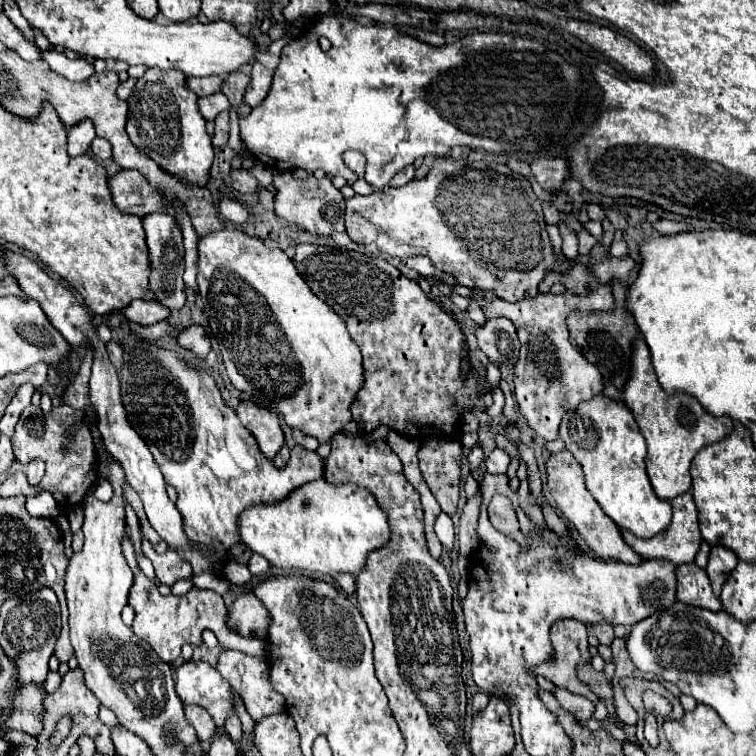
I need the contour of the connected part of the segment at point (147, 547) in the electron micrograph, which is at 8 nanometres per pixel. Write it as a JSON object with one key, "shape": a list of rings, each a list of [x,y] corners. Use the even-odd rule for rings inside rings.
{"shape":[[[142,537],[142,553],[152,561],[156,569],[156,577],[162,585],[172,585],[178,579],[190,579],[192,567],[190,563],[178,559],[178,553],[174,549],[168,549],[166,553],[156,553],[154,547]]]}

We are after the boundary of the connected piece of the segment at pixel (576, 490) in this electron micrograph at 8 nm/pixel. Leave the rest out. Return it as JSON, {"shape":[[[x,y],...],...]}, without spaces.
{"shape":[[[564,449],[560,453],[554,453],[548,459],[546,471],[548,471],[548,487],[550,487],[550,493],[552,493],[552,497],[554,497],[556,505],[558,505],[564,521],[568,521],[568,523],[574,525],[574,529],[580,533],[580,537],[586,541],[588,549],[594,555],[598,555],[602,559],[616,559],[616,561],[622,561],[622,563],[628,563],[628,565],[642,563],[642,557],[638,553],[634,553],[624,543],[624,539],[620,537],[620,531],[614,525],[614,521],[606,517],[606,513],[598,507],[598,503],[590,495],[590,491],[586,491],[580,463],[570,455],[568,449]]]}

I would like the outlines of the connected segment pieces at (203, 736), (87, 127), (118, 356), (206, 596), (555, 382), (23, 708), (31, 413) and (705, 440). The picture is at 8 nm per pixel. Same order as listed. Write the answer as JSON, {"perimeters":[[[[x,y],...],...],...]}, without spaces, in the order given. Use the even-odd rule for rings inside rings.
{"perimeters":[[[[186,705],[184,711],[186,711],[186,719],[194,725],[196,733],[198,733],[198,739],[208,743],[208,739],[212,739],[214,733],[216,733],[214,719],[210,719],[210,713],[202,711],[200,707],[194,707],[194,705]]],[[[80,121],[78,125],[68,129],[68,155],[70,157],[78,157],[88,153],[92,139],[96,137],[94,133],[94,125],[92,121]]],[[[110,341],[108,345],[106,345],[106,349],[108,349],[108,355],[110,355],[110,361],[112,361],[112,365],[118,369],[118,367],[122,367],[124,365],[124,359],[122,359],[122,347],[120,345],[116,345],[114,341]]],[[[122,537],[122,553],[124,553],[130,569],[134,571],[134,585],[130,589],[130,599],[128,599],[128,605],[136,611],[132,631],[136,637],[144,639],[158,653],[160,659],[164,659],[166,663],[172,663],[174,659],[180,657],[180,649],[184,643],[202,643],[202,633],[206,629],[214,631],[214,635],[218,637],[218,641],[224,649],[234,649],[234,651],[240,651],[240,653],[246,653],[246,655],[252,655],[258,659],[266,659],[266,643],[264,641],[254,639],[254,637],[242,637],[228,627],[228,609],[224,605],[224,599],[218,593],[192,587],[182,597],[162,595],[158,591],[158,587],[154,585],[154,581],[150,581],[140,571],[138,563],[136,563],[134,547],[128,537]]],[[[598,285],[586,295],[576,295],[572,291],[564,291],[560,295],[546,293],[518,303],[508,303],[504,299],[488,301],[480,289],[472,289],[472,297],[478,301],[486,317],[506,317],[514,323],[522,343],[520,359],[514,365],[514,385],[520,413],[540,437],[544,437],[546,441],[558,439],[562,415],[578,407],[580,401],[588,401],[596,395],[602,395],[604,389],[600,371],[572,347],[566,329],[566,317],[574,311],[612,311],[614,297],[610,285]]],[[[30,683],[22,687],[16,695],[16,709],[4,723],[8,729],[20,729],[32,737],[38,737],[42,731],[44,719],[44,687]]],[[[30,405],[22,411],[20,421],[16,423],[16,433],[12,437],[14,455],[20,463],[28,463],[36,457],[46,461],[46,475],[40,483],[40,489],[52,493],[54,499],[68,509],[80,505],[86,493],[90,491],[92,483],[98,479],[98,473],[94,473],[94,443],[90,437],[90,427],[84,423],[84,417],[84,411],[76,411],[70,405],[52,407],[50,413],[44,413],[40,407]],[[80,421],[82,429],[74,435],[68,435],[68,429],[72,429]]],[[[638,339],[634,343],[634,359],[632,359],[632,375],[624,387],[624,401],[634,413],[634,419],[646,439],[648,455],[646,455],[646,469],[650,483],[654,487],[654,493],[662,501],[670,501],[678,495],[684,495],[692,487],[690,477],[690,461],[694,455],[730,435],[734,429],[734,423],[730,417],[712,417],[702,409],[702,405],[684,393],[668,395],[654,375],[652,363],[650,363],[650,351],[644,343],[644,339]]]]}

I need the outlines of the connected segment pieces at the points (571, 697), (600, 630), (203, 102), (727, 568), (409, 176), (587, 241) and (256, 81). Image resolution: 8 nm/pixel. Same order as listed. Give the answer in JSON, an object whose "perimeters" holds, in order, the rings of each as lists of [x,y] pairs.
{"perimeters":[[[[556,689],[554,695],[560,701],[560,705],[564,709],[568,709],[578,721],[590,721],[592,719],[592,715],[594,715],[594,703],[588,701],[586,697],[574,695],[574,693],[566,691],[566,689]]],[[[606,623],[604,625],[592,625],[592,629],[594,629],[594,633],[602,645],[610,645],[614,641],[612,625],[606,625]]],[[[214,93],[210,97],[200,97],[198,99],[198,109],[204,119],[214,119],[220,111],[230,109],[230,101],[222,93]]],[[[714,545],[710,551],[710,559],[706,565],[706,573],[710,577],[710,585],[714,595],[720,595],[722,583],[726,581],[726,577],[732,573],[732,569],[738,565],[738,557],[726,549],[726,547],[718,547]]],[[[410,165],[410,167],[404,167],[402,171],[398,171],[398,173],[392,177],[392,181],[390,181],[390,187],[402,187],[402,185],[410,183],[412,179],[414,179],[414,165]]],[[[588,231],[578,233],[578,239],[580,239],[580,247],[578,247],[578,253],[580,253],[580,255],[586,255],[586,253],[594,247],[594,243],[596,243],[596,239],[594,239]]],[[[254,61],[252,73],[250,73],[250,83],[248,83],[246,95],[244,95],[244,103],[250,107],[256,107],[258,103],[262,103],[270,91],[270,85],[272,85],[272,71],[268,67],[264,67],[262,63]]]]}

